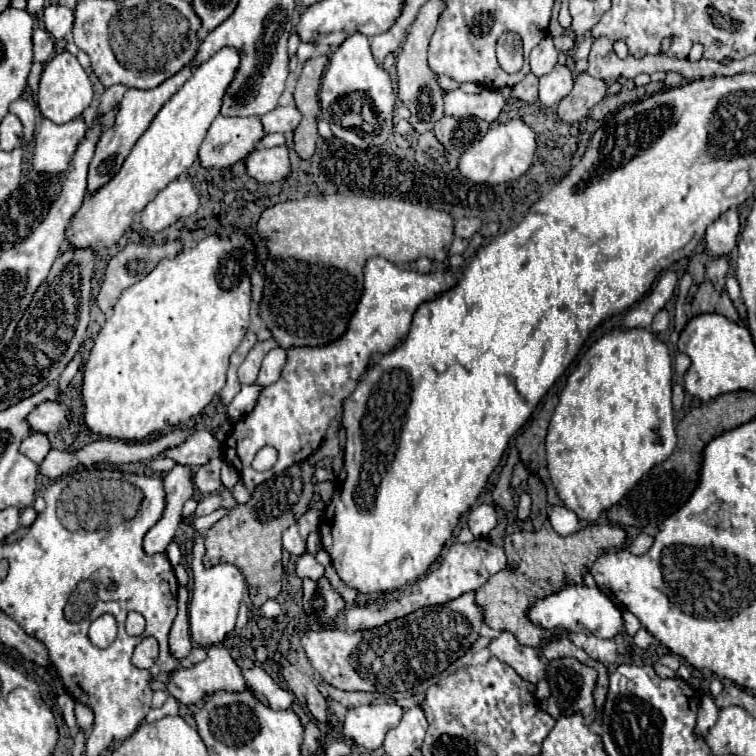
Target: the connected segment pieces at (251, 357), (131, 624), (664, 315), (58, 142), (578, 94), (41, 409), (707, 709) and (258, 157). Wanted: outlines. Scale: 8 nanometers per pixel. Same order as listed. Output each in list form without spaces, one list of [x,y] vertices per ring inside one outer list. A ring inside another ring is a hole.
[[[272,338],[268,340],[262,340],[258,342],[244,358],[244,362],[240,364],[238,368],[238,380],[240,384],[254,384],[254,380],[258,378],[258,370],[260,370],[260,364],[264,360],[264,356],[276,346],[276,342]]]
[[[131,611],[127,615],[125,629],[130,636],[140,636],[144,632],[145,624],[141,614]]]
[[[660,310],[660,312],[654,316],[652,332],[664,332],[668,326],[670,326],[670,312],[668,312],[668,310]]]
[[[80,116],[78,120],[70,120],[66,124],[54,124],[52,120],[42,118],[40,130],[36,134],[36,148],[32,166],[36,172],[50,172],[58,174],[64,172],[82,142],[82,136],[86,136],[86,124]]]
[[[578,74],[578,78],[574,80],[574,88],[572,92],[558,104],[554,106],[554,114],[568,122],[574,124],[578,120],[582,120],[588,110],[598,104],[602,98],[606,96],[606,82],[592,78],[590,74]]]
[[[42,402],[38,408],[34,408],[34,412],[30,412],[28,424],[34,432],[60,432],[68,426],[66,410],[56,402]]]
[[[706,694],[700,702],[700,708],[698,708],[698,718],[696,718],[696,728],[694,728],[694,734],[696,736],[706,736],[706,732],[716,724],[718,720],[718,708],[714,704],[714,698],[710,694]]]
[[[286,146],[274,148],[256,148],[246,156],[246,174],[258,182],[278,182],[290,172],[288,150]]]

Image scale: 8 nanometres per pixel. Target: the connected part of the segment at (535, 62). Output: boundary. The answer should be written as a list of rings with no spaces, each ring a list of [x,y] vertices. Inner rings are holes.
[[[546,36],[546,40],[542,40],[530,54],[530,68],[536,76],[544,76],[548,74],[558,60],[558,50],[552,44],[552,36]]]

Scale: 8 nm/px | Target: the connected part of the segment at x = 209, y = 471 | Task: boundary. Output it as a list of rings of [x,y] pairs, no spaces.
[[[212,458],[210,462],[206,462],[204,466],[198,468],[198,472],[194,474],[194,486],[206,496],[206,494],[216,494],[222,488],[220,482],[220,458]]]

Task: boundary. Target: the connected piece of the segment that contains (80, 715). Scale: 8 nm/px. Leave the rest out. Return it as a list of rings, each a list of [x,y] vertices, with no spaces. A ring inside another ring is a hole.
[[[76,704],[76,724],[80,730],[90,730],[94,724],[94,712],[86,704]]]

